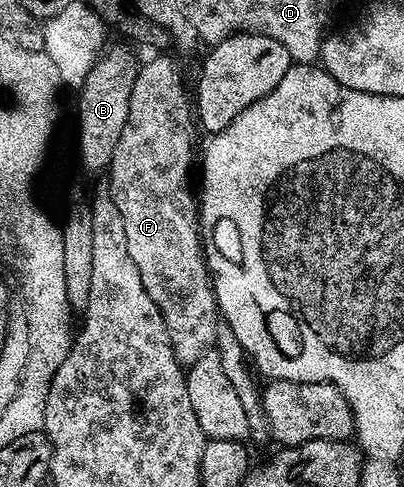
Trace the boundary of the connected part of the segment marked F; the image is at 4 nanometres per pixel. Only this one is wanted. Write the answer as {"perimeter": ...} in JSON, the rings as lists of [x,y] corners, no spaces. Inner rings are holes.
{"perimeter":[[[156,54],[153,60],[148,60],[144,65],[139,66],[132,82],[132,93],[129,98],[129,117],[126,118],[126,124],[122,129],[122,136],[114,148],[112,161],[107,164],[106,175],[108,174],[108,188],[110,199],[118,210],[122,210],[122,222],[126,222],[126,246],[130,250],[130,258],[134,258],[134,266],[138,266],[138,274],[142,274],[142,286],[146,286],[146,294],[154,298],[162,318],[166,322],[166,330],[170,334],[170,342],[177,360],[181,365],[191,366],[205,355],[215,345],[215,330],[222,321],[220,306],[216,304],[216,290],[213,277],[210,275],[210,264],[200,253],[200,235],[201,229],[198,227],[198,204],[187,192],[188,175],[192,172],[192,124],[194,128],[194,110],[190,105],[190,92],[184,89],[184,80],[180,77],[180,68],[171,60],[168,54]]]}

